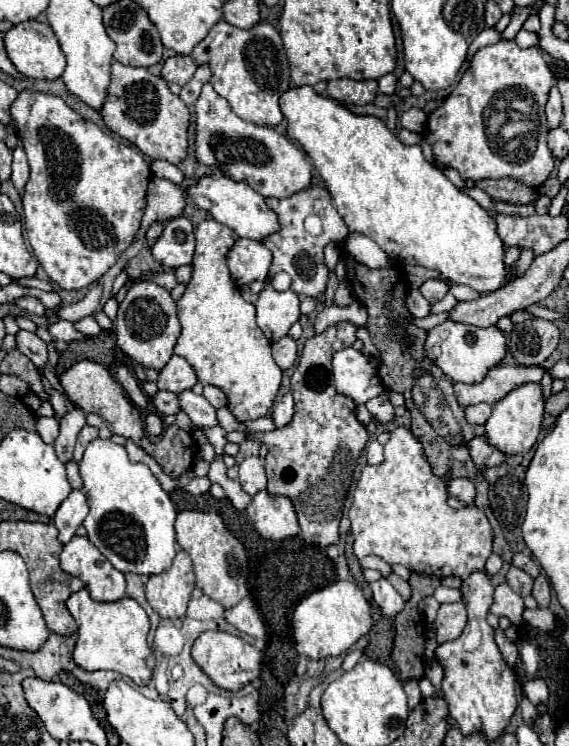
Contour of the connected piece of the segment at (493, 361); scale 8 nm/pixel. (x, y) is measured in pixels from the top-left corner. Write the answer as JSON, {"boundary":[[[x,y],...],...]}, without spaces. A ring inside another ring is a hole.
{"boundary":[[[446,321],[432,331],[428,331],[426,339],[426,355],[454,381],[454,383],[480,383],[486,373],[500,365],[500,361],[506,357],[506,337],[496,325],[490,325],[486,329],[478,329],[474,325],[458,323],[458,321]]]}

